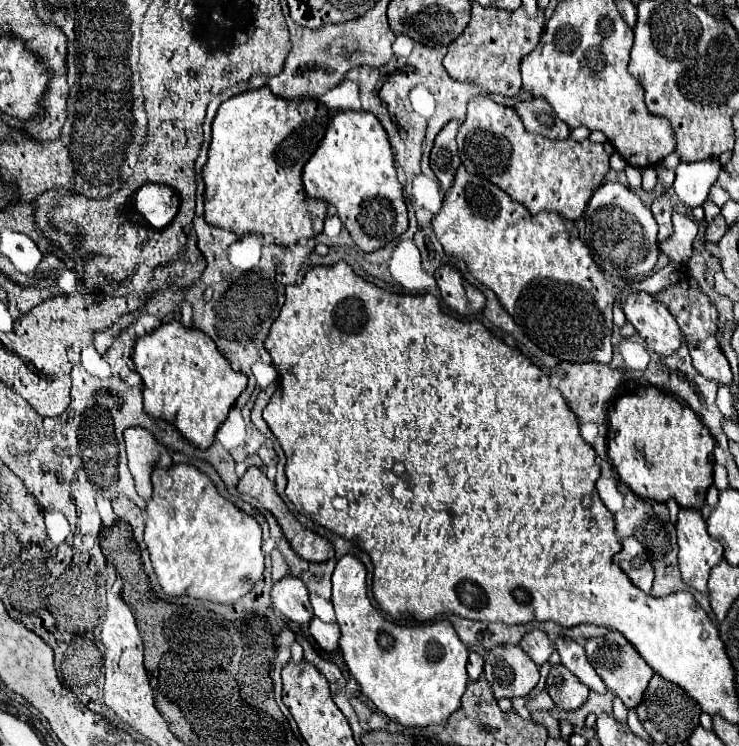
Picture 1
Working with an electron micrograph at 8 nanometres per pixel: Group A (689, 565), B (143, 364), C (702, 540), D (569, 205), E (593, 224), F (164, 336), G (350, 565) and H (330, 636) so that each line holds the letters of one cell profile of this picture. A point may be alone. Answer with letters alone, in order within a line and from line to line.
A C
B F
D
E
G
H

